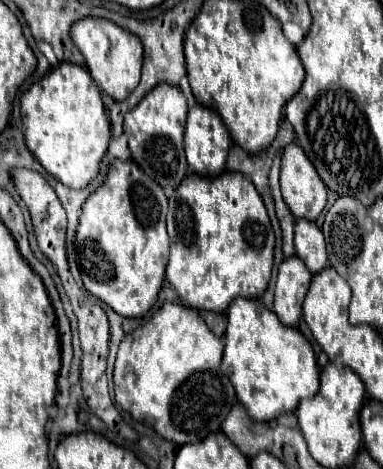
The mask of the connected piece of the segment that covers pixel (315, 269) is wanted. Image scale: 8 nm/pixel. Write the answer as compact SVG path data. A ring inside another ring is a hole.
M297 219L295 223L295 253L311 273L319 273L327 265L327 249L323 231L315 225L315 221Z

